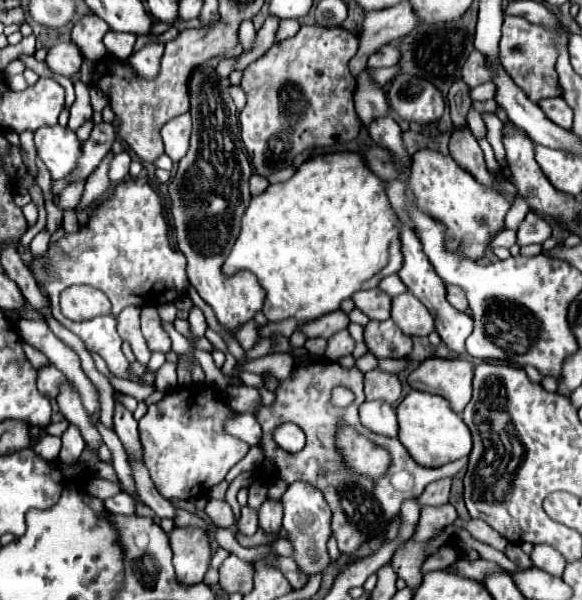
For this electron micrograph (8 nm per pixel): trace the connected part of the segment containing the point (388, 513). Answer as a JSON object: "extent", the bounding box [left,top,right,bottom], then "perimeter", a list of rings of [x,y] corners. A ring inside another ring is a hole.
{"extent":[256,360,468,556],"perimeter":[[[324,360],[324,364],[316,362],[316,364],[310,364],[308,368],[298,366],[288,380],[280,382],[280,388],[276,390],[274,406],[262,406],[256,414],[262,424],[262,430],[264,430],[260,446],[264,448],[266,458],[276,462],[278,476],[284,478],[288,484],[292,484],[294,480],[304,480],[304,482],[316,486],[324,494],[324,498],[332,510],[332,532],[336,534],[338,548],[340,548],[340,552],[344,552],[348,556],[352,556],[352,552],[368,538],[384,534],[384,528],[388,526],[392,516],[398,516],[400,504],[406,498],[420,496],[422,490],[430,482],[446,478],[446,476],[454,476],[468,464],[468,456],[464,456],[464,458],[450,462],[446,466],[440,466],[440,468],[424,468],[412,460],[412,456],[406,452],[406,448],[400,444],[398,438],[386,438],[382,434],[380,436],[374,434],[372,436],[374,442],[382,444],[392,454],[392,466],[390,466],[388,474],[376,482],[350,474],[338,462],[334,434],[336,434],[338,420],[344,420],[352,426],[360,426],[362,432],[368,436],[368,430],[360,424],[360,418],[358,418],[358,408],[364,402],[362,380],[364,380],[364,374],[356,366],[342,368],[338,362],[332,362],[332,360]],[[336,386],[344,386],[354,392],[356,398],[348,408],[336,408],[332,404],[332,390]],[[284,422],[294,422],[306,434],[306,446],[296,454],[282,450],[272,438],[272,432]],[[378,524],[380,524],[380,532],[378,532]]]}

